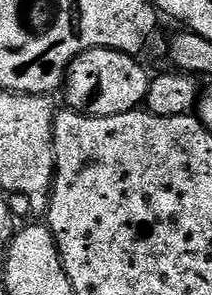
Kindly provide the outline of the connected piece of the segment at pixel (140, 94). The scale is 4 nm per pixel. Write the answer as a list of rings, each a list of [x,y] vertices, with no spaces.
[[[108,47],[89,49],[81,53],[71,63],[65,80],[67,91],[66,106],[82,115],[97,117],[117,117],[121,113],[142,108],[147,98],[147,90],[151,87],[152,76],[147,75],[140,60],[123,51],[114,51]]]

